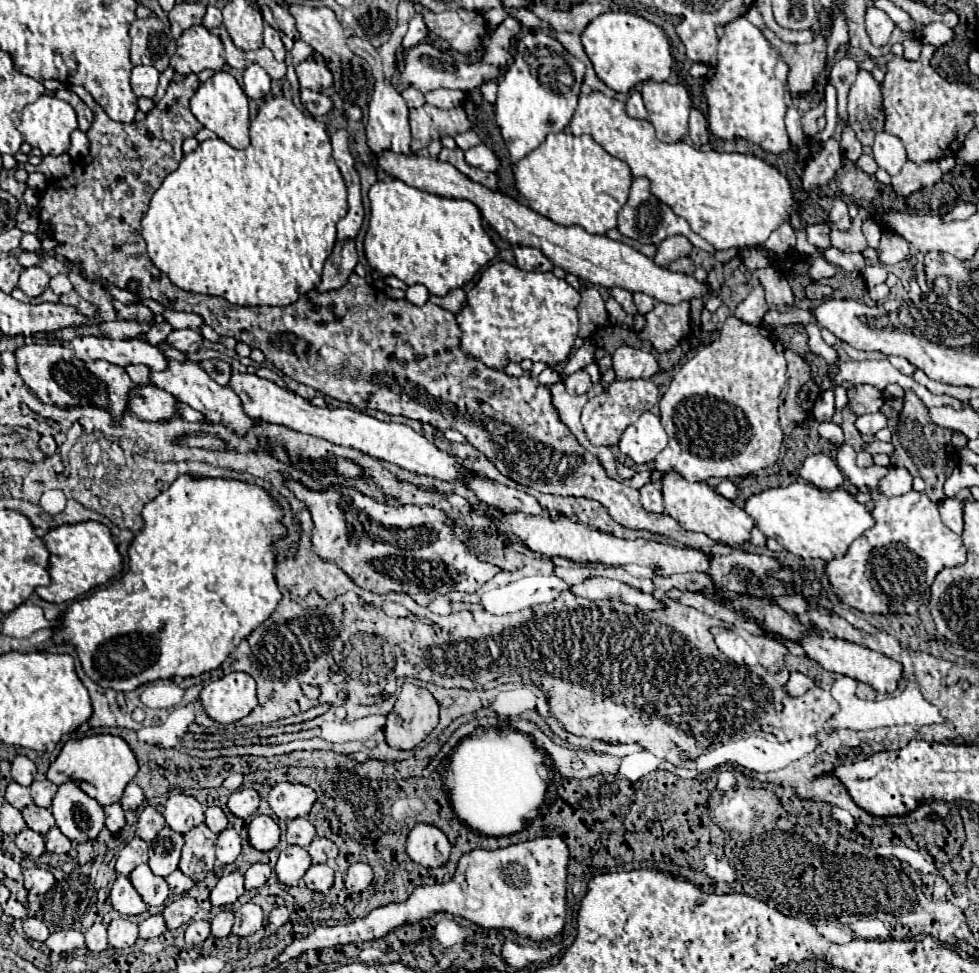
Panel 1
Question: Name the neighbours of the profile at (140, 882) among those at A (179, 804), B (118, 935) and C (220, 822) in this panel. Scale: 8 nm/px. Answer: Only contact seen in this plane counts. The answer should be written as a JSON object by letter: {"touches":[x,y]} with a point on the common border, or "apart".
{"A":"apart","B":"apart","C":"apart"}

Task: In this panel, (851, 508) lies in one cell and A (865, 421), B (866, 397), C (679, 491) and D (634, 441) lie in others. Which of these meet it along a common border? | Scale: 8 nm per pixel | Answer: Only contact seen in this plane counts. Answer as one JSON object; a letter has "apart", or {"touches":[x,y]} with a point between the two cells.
{"A":"apart","B":"apart","C":{"touches":[750,517]},"D":"apart"}

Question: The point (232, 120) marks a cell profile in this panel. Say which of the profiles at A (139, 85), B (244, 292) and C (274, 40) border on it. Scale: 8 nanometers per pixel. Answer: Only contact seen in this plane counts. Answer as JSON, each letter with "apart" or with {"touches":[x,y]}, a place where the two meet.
{"A":"apart","B":{"touches":[235,147]},"C":"apart"}

